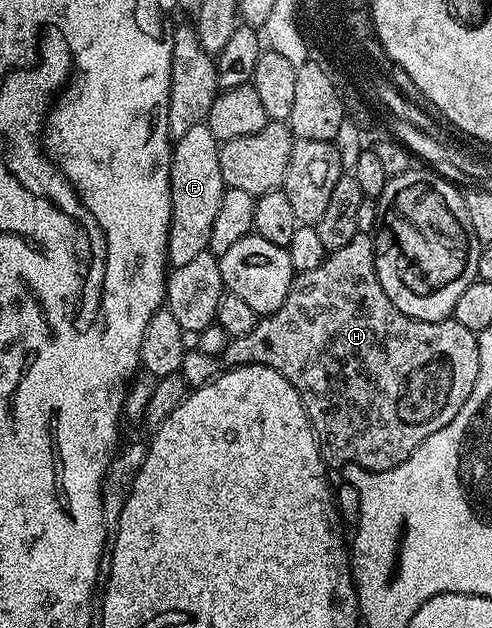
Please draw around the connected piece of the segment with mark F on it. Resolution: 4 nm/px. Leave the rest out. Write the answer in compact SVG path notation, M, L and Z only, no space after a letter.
M207 123L193 126L175 137L170 162L170 202L172 217L168 227L168 263L172 268L186 266L197 254L208 251L210 230L222 203L224 179L220 169L221 141L214 138Z

